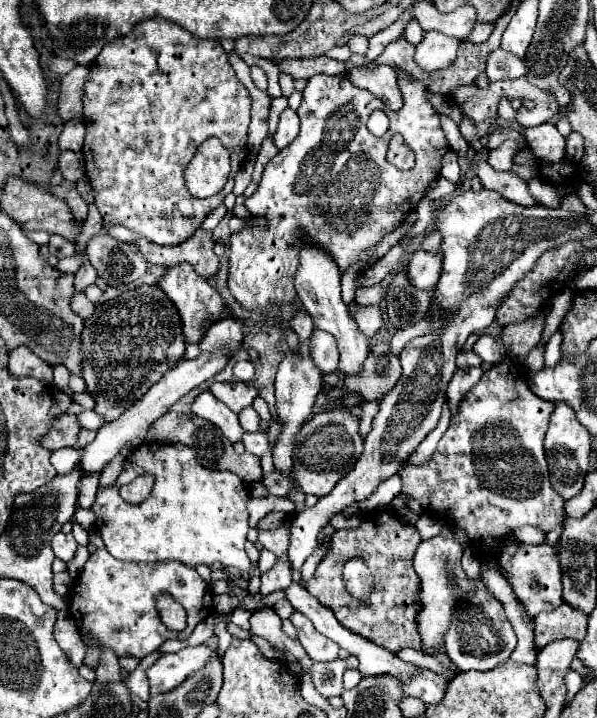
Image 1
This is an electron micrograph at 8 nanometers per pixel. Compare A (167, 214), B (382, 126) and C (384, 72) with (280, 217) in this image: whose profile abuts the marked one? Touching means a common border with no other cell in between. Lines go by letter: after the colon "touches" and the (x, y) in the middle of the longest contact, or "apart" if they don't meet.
A: apart
B: touches (388, 126)
C: touches (377, 97)

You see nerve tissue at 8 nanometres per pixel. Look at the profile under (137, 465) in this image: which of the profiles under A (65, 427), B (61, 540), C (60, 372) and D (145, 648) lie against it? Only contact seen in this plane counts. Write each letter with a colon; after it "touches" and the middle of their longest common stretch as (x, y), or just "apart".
A: apart
B: apart
C: apart
D: touches (146, 562)

